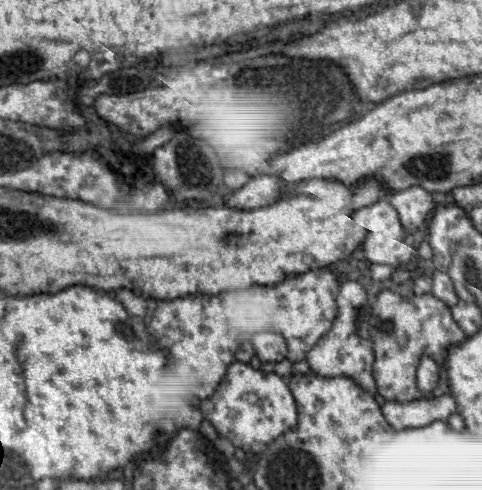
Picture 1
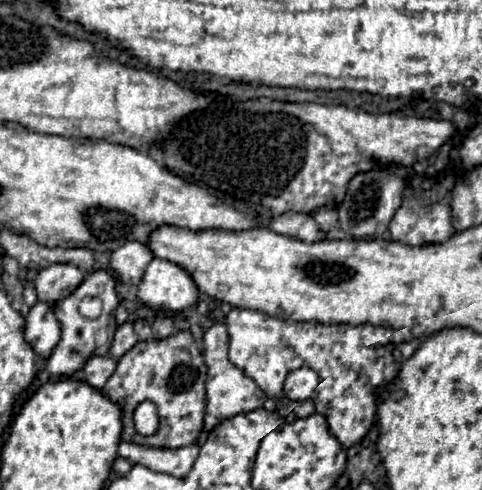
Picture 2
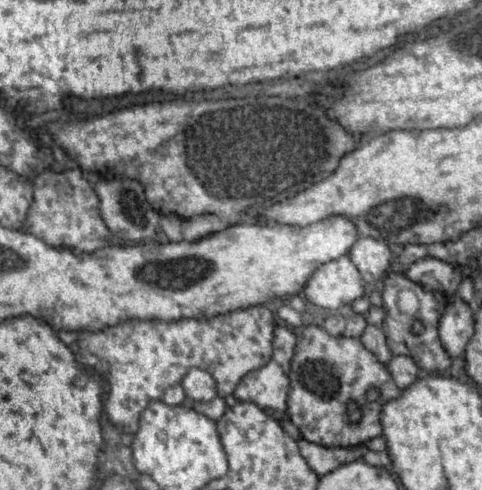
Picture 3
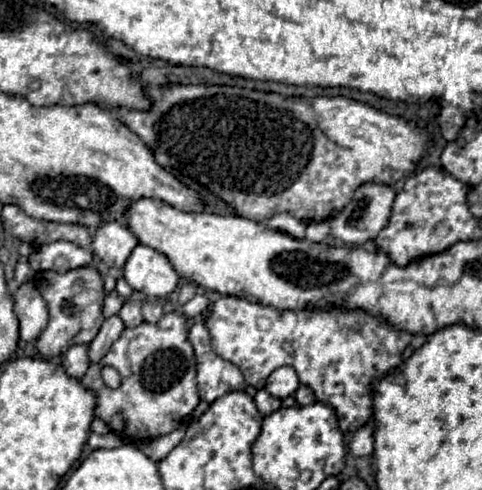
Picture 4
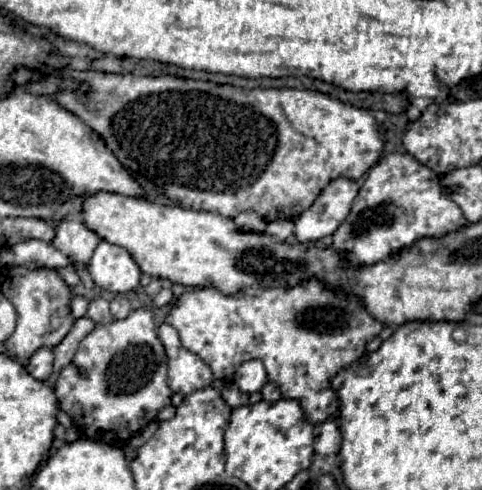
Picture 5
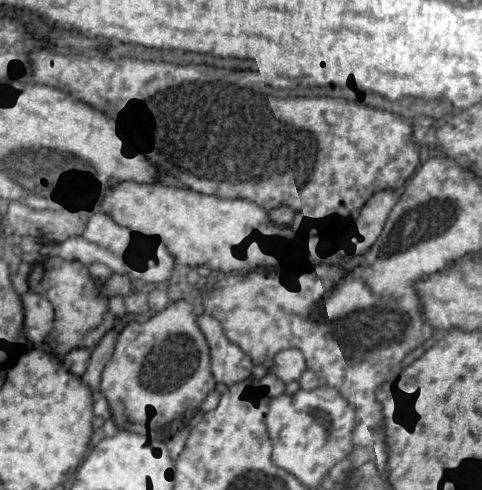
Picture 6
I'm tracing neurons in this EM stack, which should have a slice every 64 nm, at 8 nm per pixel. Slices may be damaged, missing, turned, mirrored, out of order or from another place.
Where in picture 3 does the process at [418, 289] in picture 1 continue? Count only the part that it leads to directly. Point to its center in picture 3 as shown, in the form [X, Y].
[356, 324]

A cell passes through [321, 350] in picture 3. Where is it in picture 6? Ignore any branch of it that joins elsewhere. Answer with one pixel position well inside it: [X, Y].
[159, 369]

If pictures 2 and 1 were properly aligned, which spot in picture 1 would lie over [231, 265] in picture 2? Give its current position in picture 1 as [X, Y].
[333, 224]

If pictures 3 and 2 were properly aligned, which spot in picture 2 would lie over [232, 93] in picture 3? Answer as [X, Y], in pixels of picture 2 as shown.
[259, 95]

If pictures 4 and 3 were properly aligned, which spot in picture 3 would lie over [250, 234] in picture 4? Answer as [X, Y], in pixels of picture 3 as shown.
[241, 242]

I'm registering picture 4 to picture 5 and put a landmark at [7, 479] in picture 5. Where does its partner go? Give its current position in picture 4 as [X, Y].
[35, 481]

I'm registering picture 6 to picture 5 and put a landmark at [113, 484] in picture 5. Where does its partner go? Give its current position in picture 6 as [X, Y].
[158, 475]

